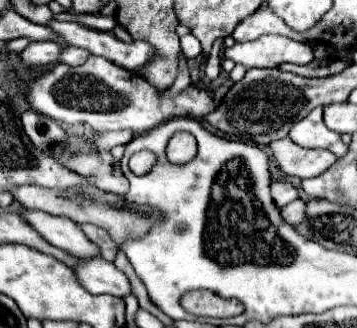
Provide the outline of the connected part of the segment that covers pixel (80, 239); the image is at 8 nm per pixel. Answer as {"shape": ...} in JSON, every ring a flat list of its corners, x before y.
{"shape":[[25,210,23,218,29,220,29,224,33,224,33,228,41,232,45,240,49,240,49,244,71,252,71,256,79,260,85,256,101,256,99,248,93,246,91,240,87,240,81,226,69,218,57,218,37,210]]}

